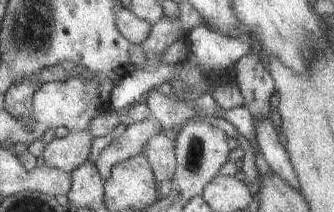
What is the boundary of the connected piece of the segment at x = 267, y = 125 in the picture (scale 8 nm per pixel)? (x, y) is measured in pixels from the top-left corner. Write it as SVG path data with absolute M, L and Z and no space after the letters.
M270 115L264 117L262 121L253 122L260 151L264 155L264 159L270 166L270 169L282 181L286 181L286 185L290 185L294 191L301 193L300 184L298 183L296 173L294 173L288 152L278 139L278 128L271 120Z

